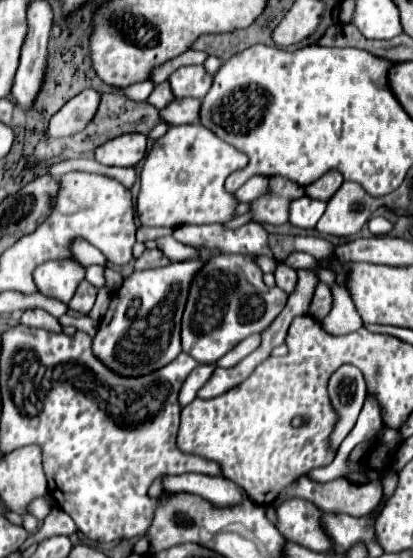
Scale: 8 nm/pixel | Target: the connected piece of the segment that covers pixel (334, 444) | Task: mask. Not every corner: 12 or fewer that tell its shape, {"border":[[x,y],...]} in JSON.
{"border":[[352,364],[328,380],[338,414],[328,446],[338,450],[366,398],[366,380]]}

